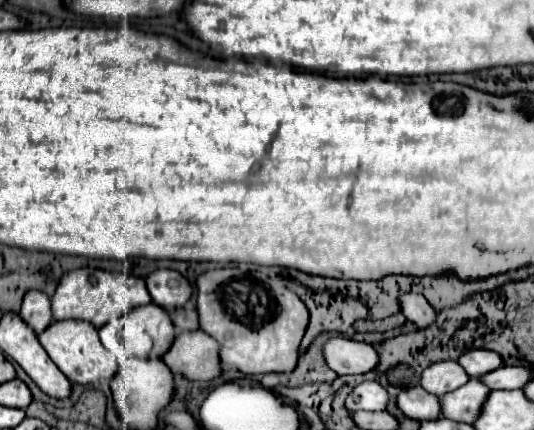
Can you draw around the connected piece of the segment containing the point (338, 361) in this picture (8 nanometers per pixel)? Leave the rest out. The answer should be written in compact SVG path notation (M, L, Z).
M342 336L324 344L324 356L328 366L340 376L366 374L378 366L378 352L370 344Z

